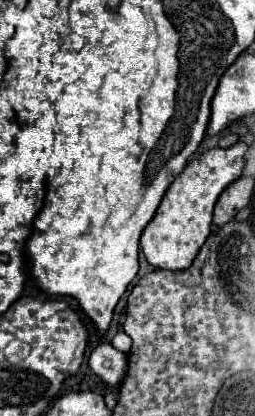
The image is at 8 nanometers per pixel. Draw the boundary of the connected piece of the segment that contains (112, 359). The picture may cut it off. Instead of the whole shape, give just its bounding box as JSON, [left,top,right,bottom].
[89,342,127,388]

